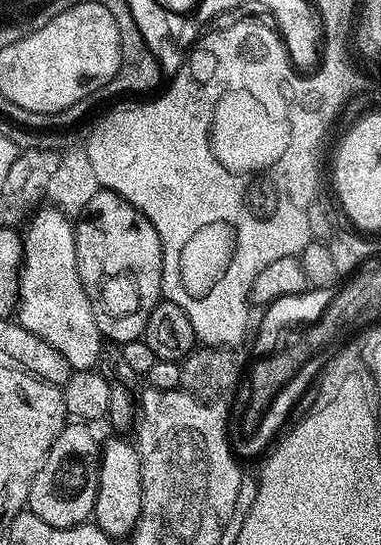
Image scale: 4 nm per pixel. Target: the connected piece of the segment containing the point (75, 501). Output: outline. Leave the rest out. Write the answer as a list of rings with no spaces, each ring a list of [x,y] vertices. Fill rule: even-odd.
[[[69,423],[64,431],[55,439],[51,451],[46,455],[45,462],[41,464],[40,471],[33,476],[29,488],[28,512],[39,515],[43,523],[51,523],[51,527],[70,529],[72,525],[84,525],[93,516],[95,499],[97,498],[97,476],[101,470],[101,449],[99,441],[93,438],[93,433],[88,424]]]

